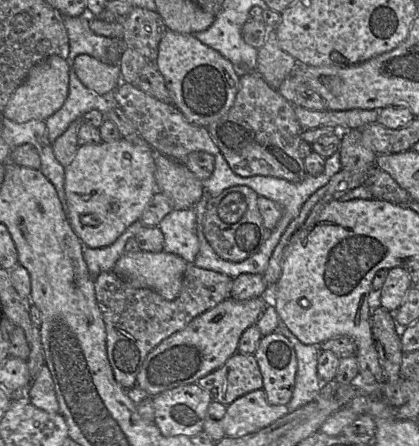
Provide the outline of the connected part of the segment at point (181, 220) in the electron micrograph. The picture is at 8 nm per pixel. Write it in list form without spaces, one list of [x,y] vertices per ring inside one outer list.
[[[194,207],[172,210],[161,220],[159,228],[164,235],[164,251],[193,264],[200,248]]]

